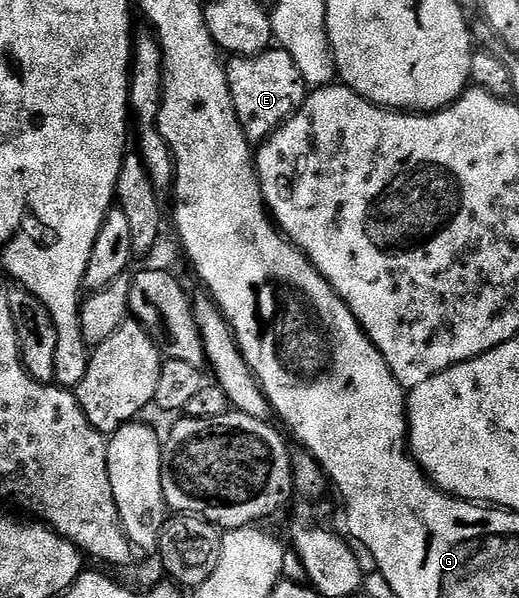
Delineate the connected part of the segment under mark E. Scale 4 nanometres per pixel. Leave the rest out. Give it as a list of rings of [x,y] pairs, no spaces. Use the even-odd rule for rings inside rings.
[[[268,47],[262,53],[252,57],[232,56],[226,62],[225,68],[233,107],[237,111],[237,119],[245,131],[245,139],[255,147],[268,141],[303,106],[303,101],[309,92],[309,86],[305,83],[301,71],[297,71],[297,63],[293,63],[293,55],[289,55],[289,51],[278,47]]]

